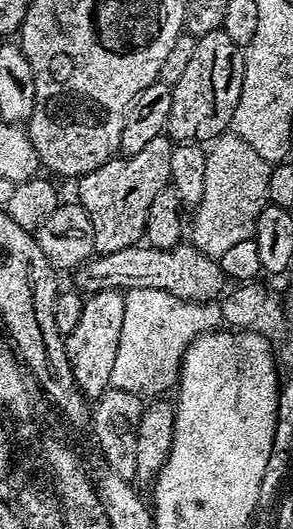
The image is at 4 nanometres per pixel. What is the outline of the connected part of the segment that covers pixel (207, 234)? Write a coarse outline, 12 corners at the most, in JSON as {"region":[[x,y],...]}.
{"region":[[237,134],[207,151],[191,245],[253,238],[271,163]]}

